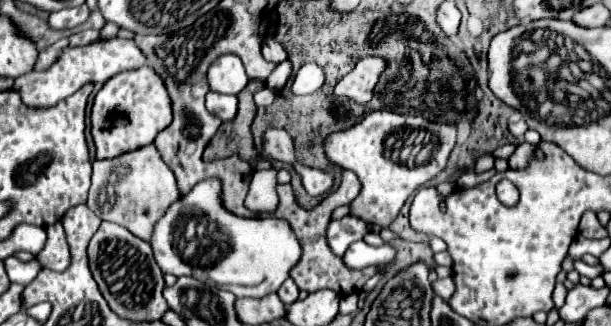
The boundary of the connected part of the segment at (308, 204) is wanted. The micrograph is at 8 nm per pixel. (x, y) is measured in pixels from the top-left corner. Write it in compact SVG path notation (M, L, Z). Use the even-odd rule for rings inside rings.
M294 174L294 178L292 178L292 186L294 186L294 192L296 192L296 196L298 196L298 204L304 206L304 208L312 208L312 206L314 206L314 204L312 204L312 198L306 194L306 190L304 190L298 174Z

